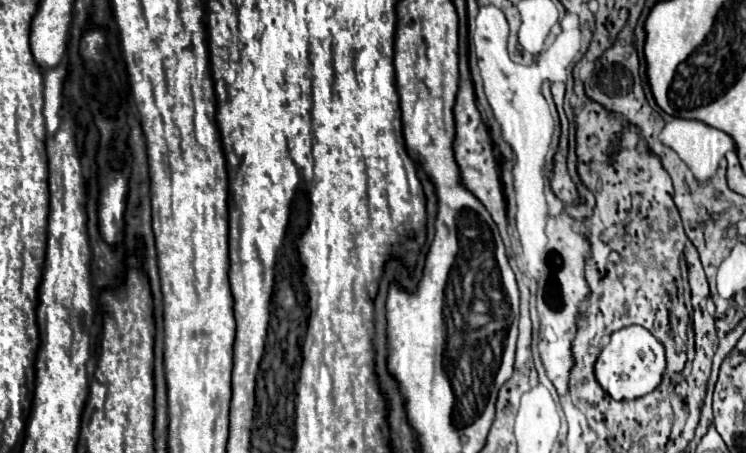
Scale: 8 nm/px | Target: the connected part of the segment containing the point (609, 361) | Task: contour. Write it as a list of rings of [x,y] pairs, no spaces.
[[[626,326],[616,330],[612,334],[610,344],[602,348],[594,372],[602,388],[614,400],[626,400],[626,398],[640,398],[652,392],[660,384],[664,370],[666,370],[666,354],[662,342],[656,340],[642,326]]]

